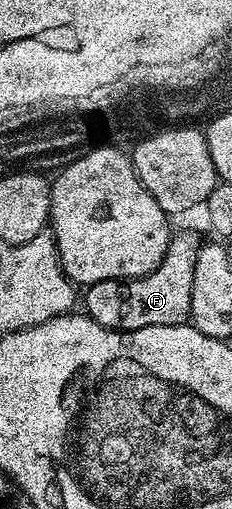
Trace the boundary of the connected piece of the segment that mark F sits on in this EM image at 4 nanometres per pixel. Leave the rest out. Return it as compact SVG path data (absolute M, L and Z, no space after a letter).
M173 233L168 239L166 256L154 272L141 278L121 281L102 280L87 287L82 306L88 317L111 330L137 330L155 326L182 326L190 319L190 292L194 288L194 262L202 238L196 234Z

